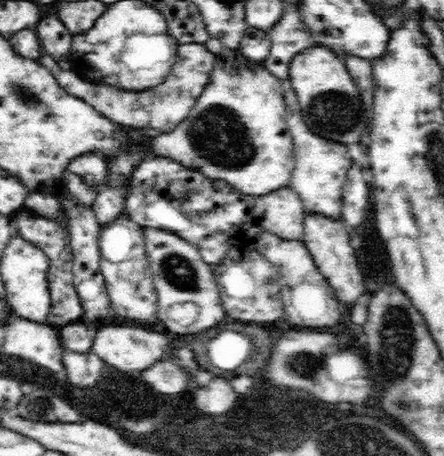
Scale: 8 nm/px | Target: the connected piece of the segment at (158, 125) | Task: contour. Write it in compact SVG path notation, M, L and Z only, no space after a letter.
M181 44L178 46L176 62L172 66L167 80L161 84L143 91L130 91L113 85L91 82L74 69L63 69L53 57L44 54L39 63L46 66L57 79L57 82L69 92L91 104L103 116L110 118L113 123L125 127L151 129L159 133L172 132L183 120L190 115L198 96L211 78L212 68L216 64L216 53L209 52L204 44Z

